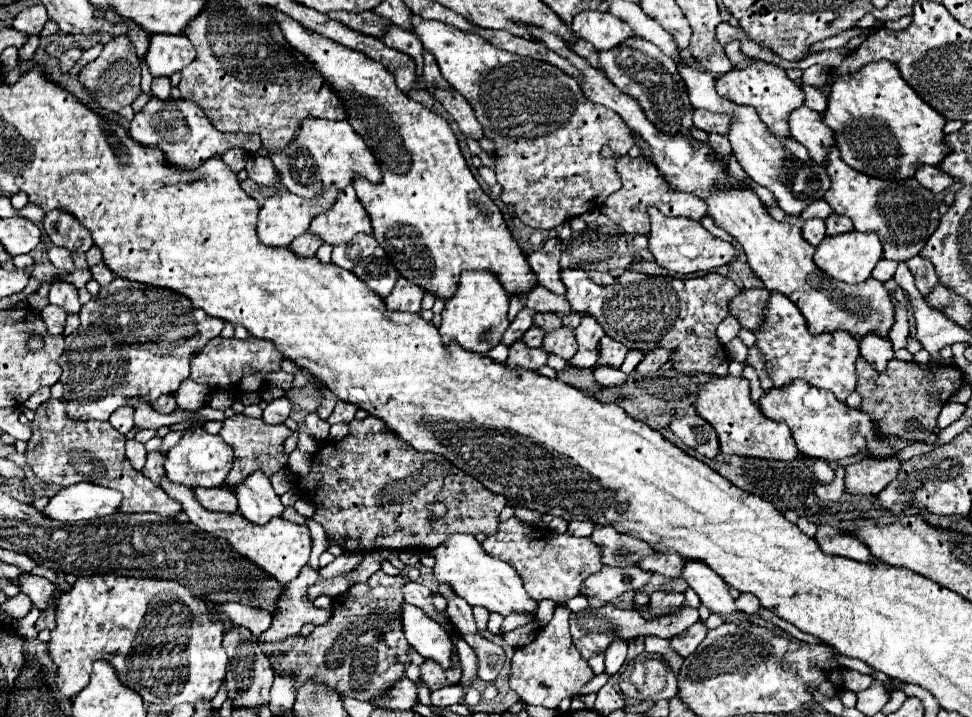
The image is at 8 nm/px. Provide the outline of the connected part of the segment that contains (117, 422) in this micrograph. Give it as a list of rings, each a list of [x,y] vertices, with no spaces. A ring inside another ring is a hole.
[[[119,408],[117,412],[113,412],[113,416],[109,418],[109,422],[121,434],[127,434],[133,428],[133,414],[135,414],[133,408]]]

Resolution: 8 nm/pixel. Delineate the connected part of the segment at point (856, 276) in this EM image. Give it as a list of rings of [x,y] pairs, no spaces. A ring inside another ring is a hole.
[[[845,232],[845,234],[837,234],[837,236],[827,236],[825,240],[821,240],[821,244],[817,246],[815,252],[815,264],[829,274],[835,280],[841,282],[863,282],[871,276],[875,264],[883,258],[883,248],[881,242],[877,240],[875,232]]]

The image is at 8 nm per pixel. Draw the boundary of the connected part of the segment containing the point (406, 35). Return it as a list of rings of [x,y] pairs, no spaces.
[[[391,24],[389,26],[389,32],[385,32],[385,36],[381,40],[385,42],[385,46],[409,54],[415,60],[415,64],[417,64],[417,76],[421,76],[421,68],[423,68],[423,46],[421,46],[419,38],[413,36],[413,32],[403,30],[403,28],[397,28],[395,24]]]

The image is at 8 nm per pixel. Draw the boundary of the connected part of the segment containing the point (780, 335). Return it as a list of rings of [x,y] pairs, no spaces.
[[[779,292],[769,296],[765,322],[757,328],[755,338],[755,346],[763,352],[773,386],[781,388],[795,378],[801,378],[811,386],[831,390],[841,402],[855,390],[855,358],[859,356],[859,342],[845,332],[823,332],[821,336],[813,336],[809,328],[805,328],[805,318],[787,296],[781,296]]]

